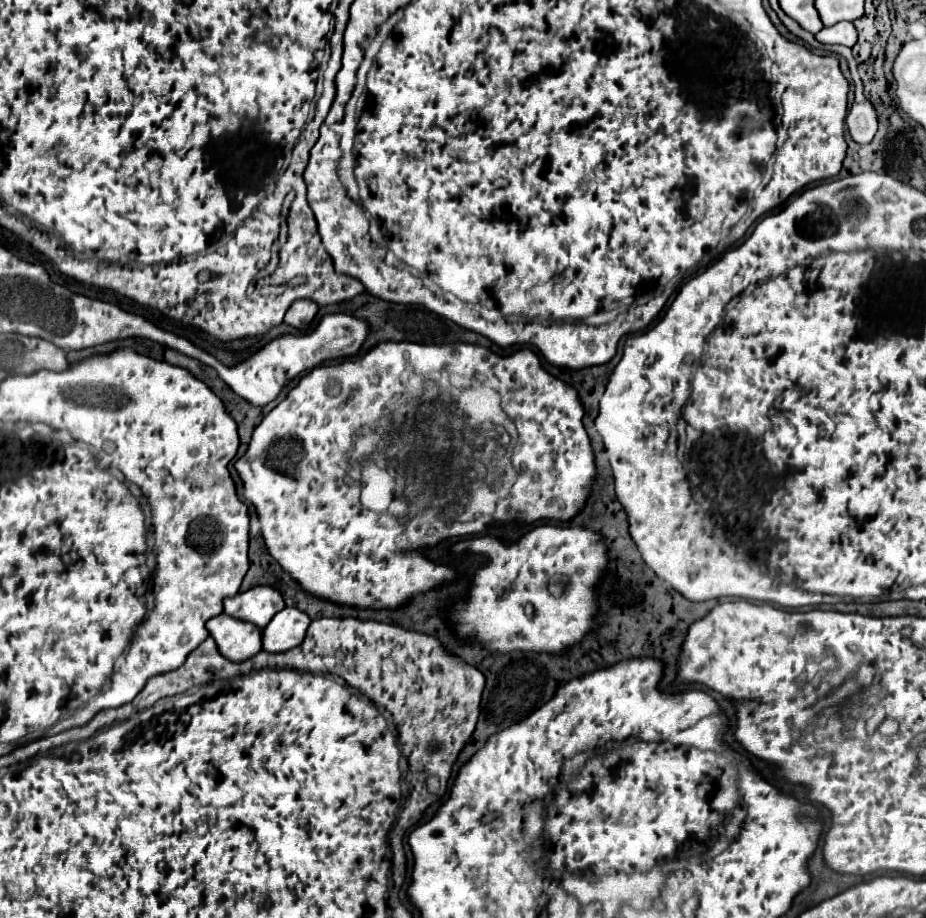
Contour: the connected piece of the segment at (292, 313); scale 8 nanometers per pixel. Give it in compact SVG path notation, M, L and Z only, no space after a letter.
M296 300L288 312L286 312L286 318L284 322L290 324L292 328L298 328L298 330L304 330L310 326L310 322L314 320L318 312L318 304L314 300Z

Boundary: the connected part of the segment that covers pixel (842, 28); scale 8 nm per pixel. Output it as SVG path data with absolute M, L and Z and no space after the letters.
M838 22L834 26L826 26L822 28L816 38L822 42L822 44L844 44L844 46L854 46L856 44L856 38L858 38L858 32L856 32L856 26L852 22Z

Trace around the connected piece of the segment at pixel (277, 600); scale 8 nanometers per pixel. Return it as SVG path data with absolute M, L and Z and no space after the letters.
M254 586L234 598L224 600L224 614L250 622L258 628L264 628L282 608L284 600L272 586Z

